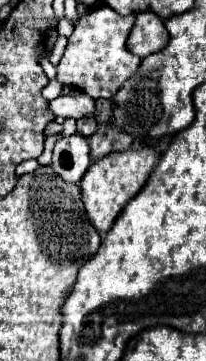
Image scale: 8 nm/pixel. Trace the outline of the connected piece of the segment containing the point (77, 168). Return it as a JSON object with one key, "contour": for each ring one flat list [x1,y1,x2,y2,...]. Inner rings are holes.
{"contour":[[72,134,56,142,54,156,52,156,52,168,66,182,80,182,90,162,92,160,90,160,86,136]]}

